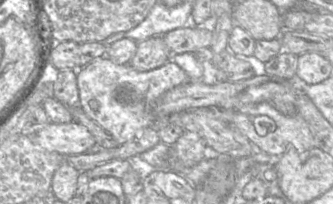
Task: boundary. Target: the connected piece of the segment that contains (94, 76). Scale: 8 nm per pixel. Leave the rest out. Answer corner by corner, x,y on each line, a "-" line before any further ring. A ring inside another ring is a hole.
107,56
97,58
93,60
91,63
86,65
85,67
81,69
77,69
77,84
78,84
78,90
79,90
79,97
80,97
80,107
83,109
83,111
86,113
86,115
94,120
98,125
100,125
104,130
106,130
109,134
113,136
113,138
117,141
118,145
122,145
130,140
132,140
138,132
141,130
148,128
148,127
155,127
158,125
159,121
167,120
167,119
158,119
154,115
154,106
158,99
165,94
170,89
177,87
179,85
183,85
186,83
191,82
191,79
187,75
187,73
180,68
176,63
171,60
169,60
167,63
165,63
163,66
153,69
151,71
137,71
129,64
119,65
111,61

